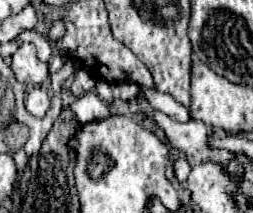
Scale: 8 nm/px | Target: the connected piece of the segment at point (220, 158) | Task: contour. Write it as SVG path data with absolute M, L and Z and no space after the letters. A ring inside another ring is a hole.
M142 98L142 102L132 100L130 102L130 110L132 112L144 112L150 118L154 118L156 124L160 128L164 128L166 138L170 140L170 144L174 148L182 150L186 156L190 156L190 160L196 162L196 164L202 164L206 160L210 160L214 164L228 164L230 160L234 160L234 152L208 146L210 128L204 122L200 122L200 120L190 120L186 124L176 122L176 120L168 118L166 114L154 110L144 98Z

